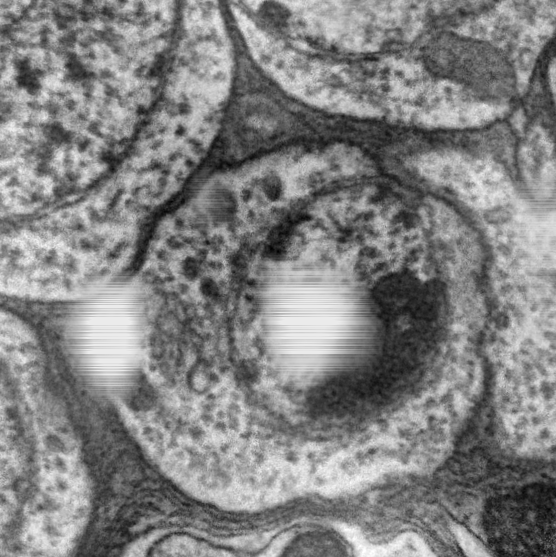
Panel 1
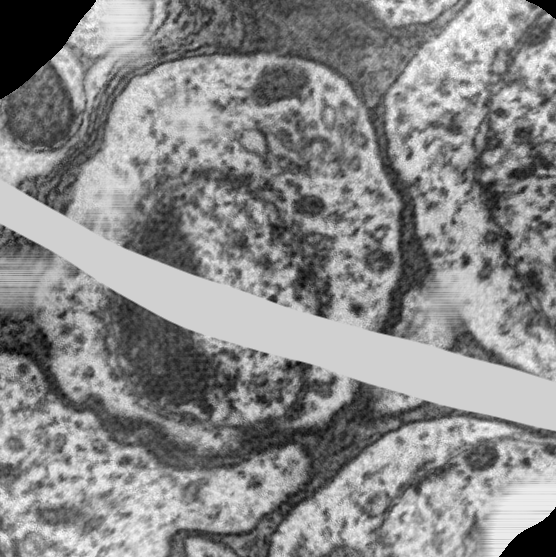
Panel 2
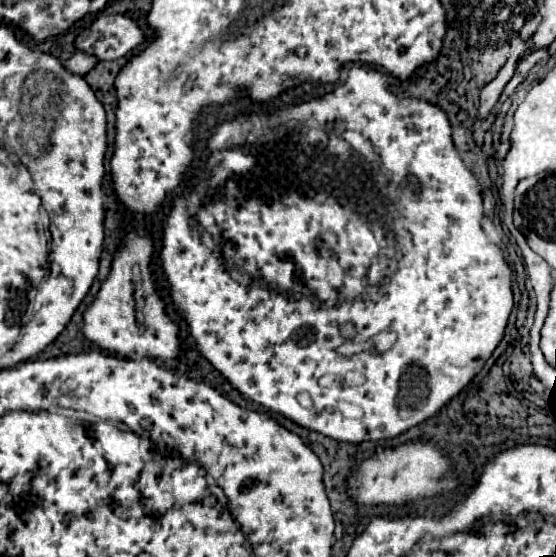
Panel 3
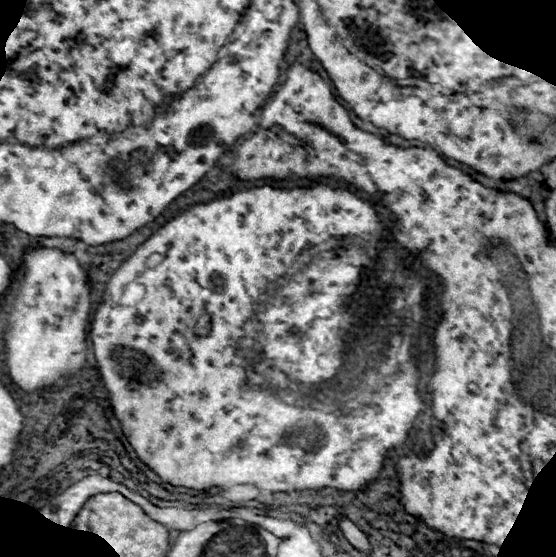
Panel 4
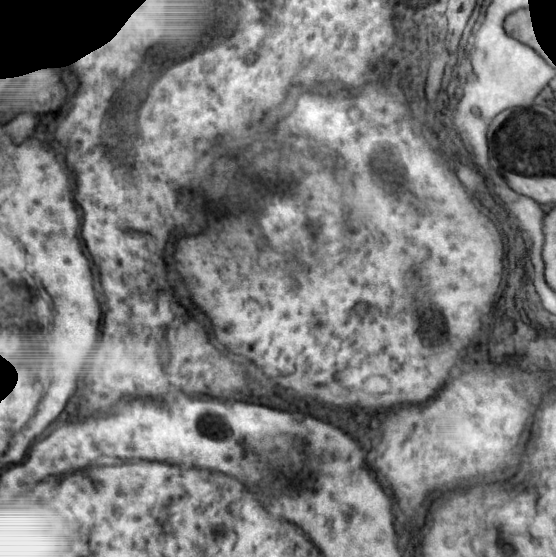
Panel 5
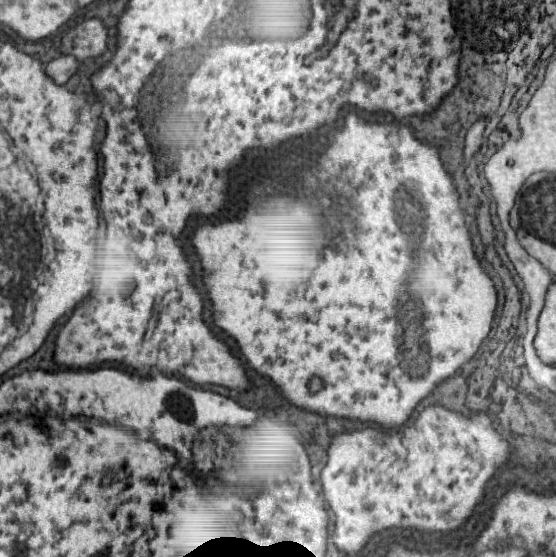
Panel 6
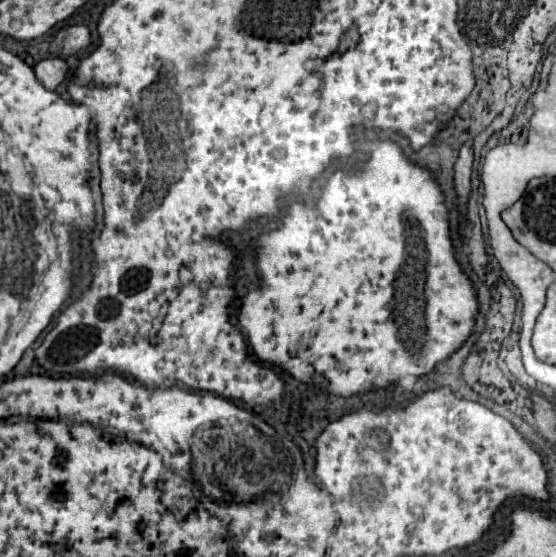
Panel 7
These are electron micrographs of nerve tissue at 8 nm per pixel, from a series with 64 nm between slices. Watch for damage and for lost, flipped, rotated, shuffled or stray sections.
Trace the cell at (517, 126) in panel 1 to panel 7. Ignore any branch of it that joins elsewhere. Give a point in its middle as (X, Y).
(50, 73)

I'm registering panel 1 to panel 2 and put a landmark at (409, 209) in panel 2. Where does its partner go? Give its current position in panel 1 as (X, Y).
(165, 211)

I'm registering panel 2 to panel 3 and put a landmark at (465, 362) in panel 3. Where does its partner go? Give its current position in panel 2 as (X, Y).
(211, 74)

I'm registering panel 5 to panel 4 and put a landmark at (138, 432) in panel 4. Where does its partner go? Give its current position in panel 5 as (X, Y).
(485, 297)

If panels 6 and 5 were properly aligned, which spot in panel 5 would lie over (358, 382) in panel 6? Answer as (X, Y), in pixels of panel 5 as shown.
(381, 359)

